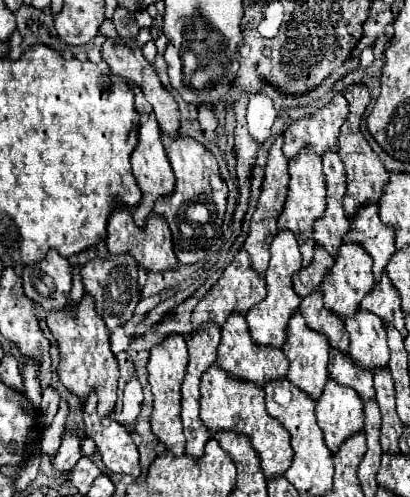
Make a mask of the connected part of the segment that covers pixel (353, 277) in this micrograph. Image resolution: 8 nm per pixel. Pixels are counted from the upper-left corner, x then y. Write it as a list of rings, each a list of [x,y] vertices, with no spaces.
[[[341,243],[335,265],[321,283],[325,307],[329,307],[333,313],[339,313],[341,317],[355,313],[361,299],[375,283],[371,265],[373,259],[365,253],[365,249],[359,249],[359,245]]]

